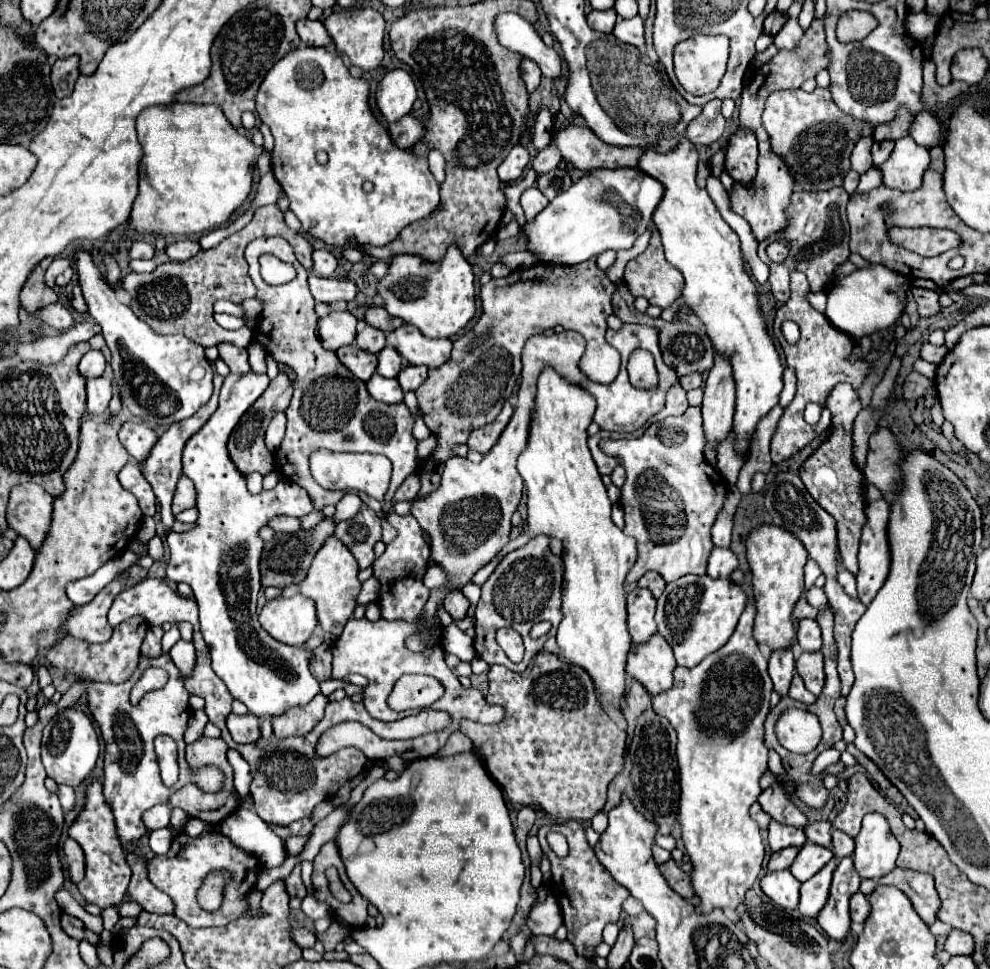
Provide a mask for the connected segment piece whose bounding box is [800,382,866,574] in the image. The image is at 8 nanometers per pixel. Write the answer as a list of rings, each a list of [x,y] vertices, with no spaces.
[[[840,382],[828,394],[826,408],[832,412],[830,436],[814,450],[812,456],[808,456],[804,460],[804,464],[800,466],[800,478],[806,486],[806,490],[810,492],[810,496],[830,516],[834,516],[836,526],[838,526],[838,550],[842,556],[842,566],[848,572],[856,574],[858,572],[858,556],[856,554],[858,554],[858,544],[860,544],[860,530],[866,522],[866,516],[864,516],[866,502],[862,496],[864,476],[852,460],[852,422],[854,422],[856,414],[862,410],[862,404],[860,404],[856,390],[852,386],[848,386],[846,382]]]

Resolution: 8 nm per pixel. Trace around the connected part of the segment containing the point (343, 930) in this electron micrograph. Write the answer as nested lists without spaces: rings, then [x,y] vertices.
[[[332,920],[332,926],[324,934],[316,934],[316,938],[324,944],[326,952],[332,952],[336,948],[336,944],[342,942],[348,934],[350,934],[350,930],[348,930],[348,926],[344,926],[344,922]]]

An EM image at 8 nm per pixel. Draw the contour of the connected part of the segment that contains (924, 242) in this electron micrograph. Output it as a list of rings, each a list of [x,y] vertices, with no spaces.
[[[892,228],[890,238],[920,256],[938,256],[960,246],[960,236],[954,230],[938,228]]]

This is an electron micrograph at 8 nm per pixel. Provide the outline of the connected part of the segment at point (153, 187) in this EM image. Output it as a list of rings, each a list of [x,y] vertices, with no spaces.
[[[168,104],[168,106],[152,106],[152,108],[144,108],[138,116],[138,140],[142,144],[142,160],[140,160],[139,170],[139,192],[136,202],[134,202],[134,208],[132,208],[132,214],[130,214],[130,232],[156,232],[156,234],[198,234],[198,232],[204,232],[212,226],[220,226],[228,220],[228,216],[246,200],[250,188],[253,184],[252,168],[255,165],[258,157],[265,151],[263,147],[257,147],[242,134],[238,134],[230,122],[226,120],[226,116],[222,114],[222,110],[214,104],[206,106],[206,104]]]

